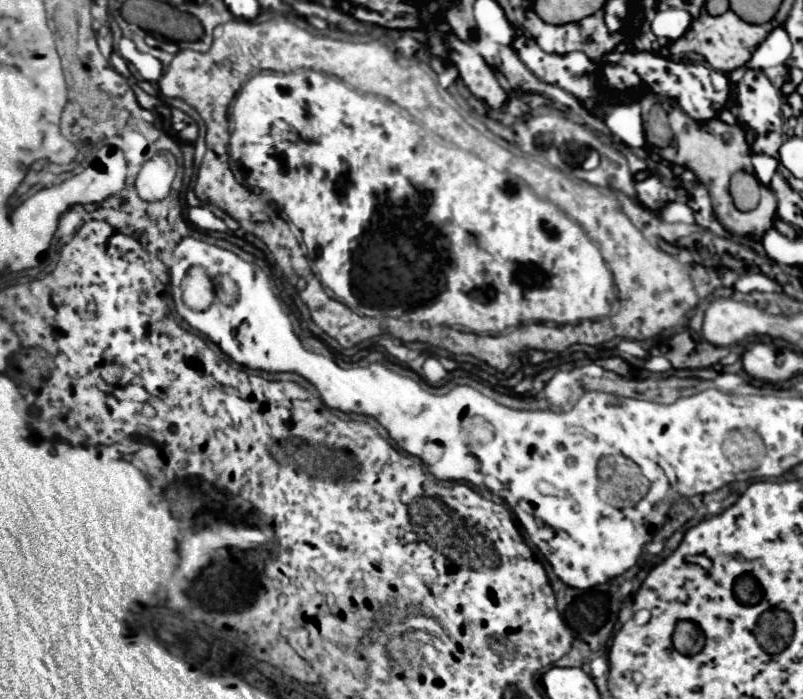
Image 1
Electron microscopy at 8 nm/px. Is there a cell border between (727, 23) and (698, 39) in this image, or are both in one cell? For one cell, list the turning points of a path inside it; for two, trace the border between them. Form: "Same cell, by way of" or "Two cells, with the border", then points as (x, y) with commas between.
Same cell, by way of (713, 29)

